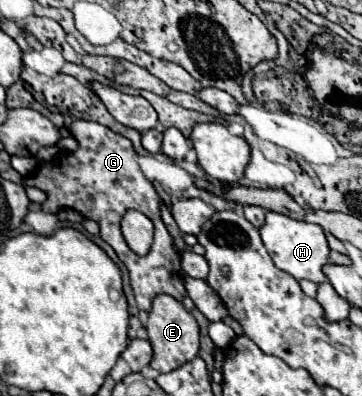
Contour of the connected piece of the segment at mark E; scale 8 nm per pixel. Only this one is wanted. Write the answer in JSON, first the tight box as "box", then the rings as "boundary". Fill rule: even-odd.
{"box":[146,295,200,373],"boundary":[[[158,295],[152,303],[152,311],[146,323],[146,331],[154,349],[154,357],[150,367],[160,371],[160,373],[168,373],[174,371],[176,367],[192,361],[198,355],[200,349],[200,335],[198,335],[198,323],[192,317],[190,311],[184,309],[184,305],[180,301],[176,301],[170,295]]]}

